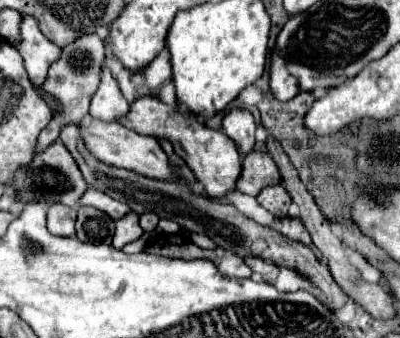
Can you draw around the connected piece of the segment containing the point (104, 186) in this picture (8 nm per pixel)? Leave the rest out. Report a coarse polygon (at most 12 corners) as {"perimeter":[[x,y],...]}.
{"perimeter":[[78,125],[60,141],[88,185],[218,247],[294,269],[332,311],[348,295],[306,245],[188,185],[98,161]]}

